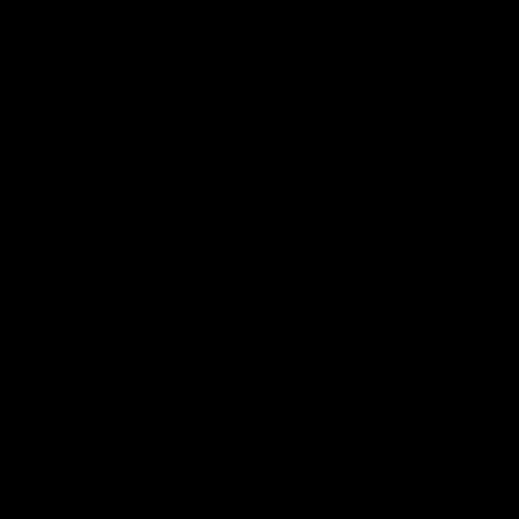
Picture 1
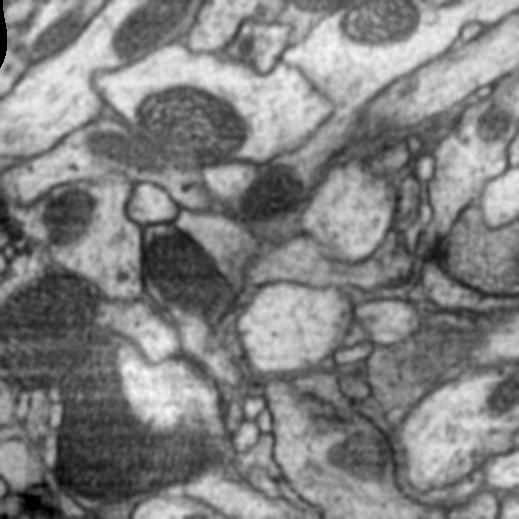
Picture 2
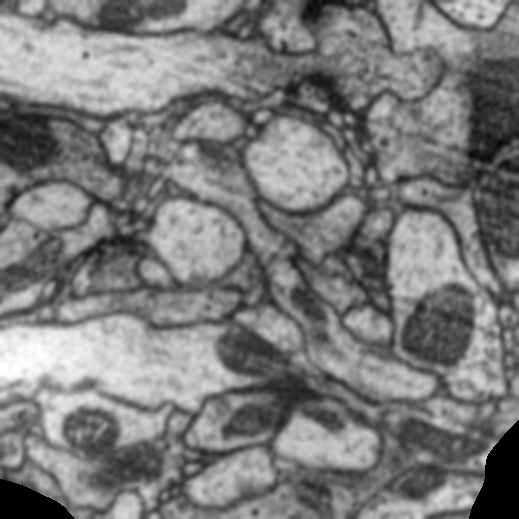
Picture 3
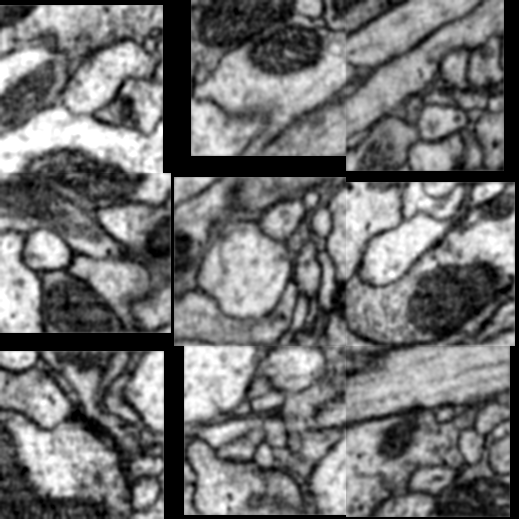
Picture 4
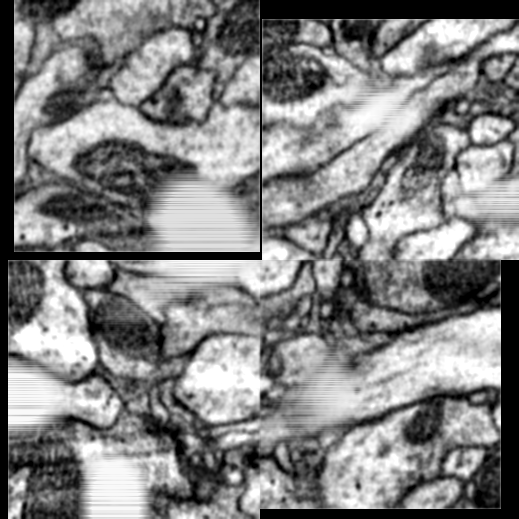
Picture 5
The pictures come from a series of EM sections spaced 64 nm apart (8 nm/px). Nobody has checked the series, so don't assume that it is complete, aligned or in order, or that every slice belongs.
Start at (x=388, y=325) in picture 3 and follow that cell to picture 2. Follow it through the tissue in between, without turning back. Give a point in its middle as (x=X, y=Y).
(x=151, y=205)

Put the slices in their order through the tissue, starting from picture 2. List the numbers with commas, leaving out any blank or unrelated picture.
2, 4, 5, 3

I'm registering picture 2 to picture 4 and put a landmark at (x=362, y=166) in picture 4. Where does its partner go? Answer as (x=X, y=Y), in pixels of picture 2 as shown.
(x=482, y=122)

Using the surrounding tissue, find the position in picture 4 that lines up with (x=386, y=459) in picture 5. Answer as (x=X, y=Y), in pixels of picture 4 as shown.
(x=349, y=477)

